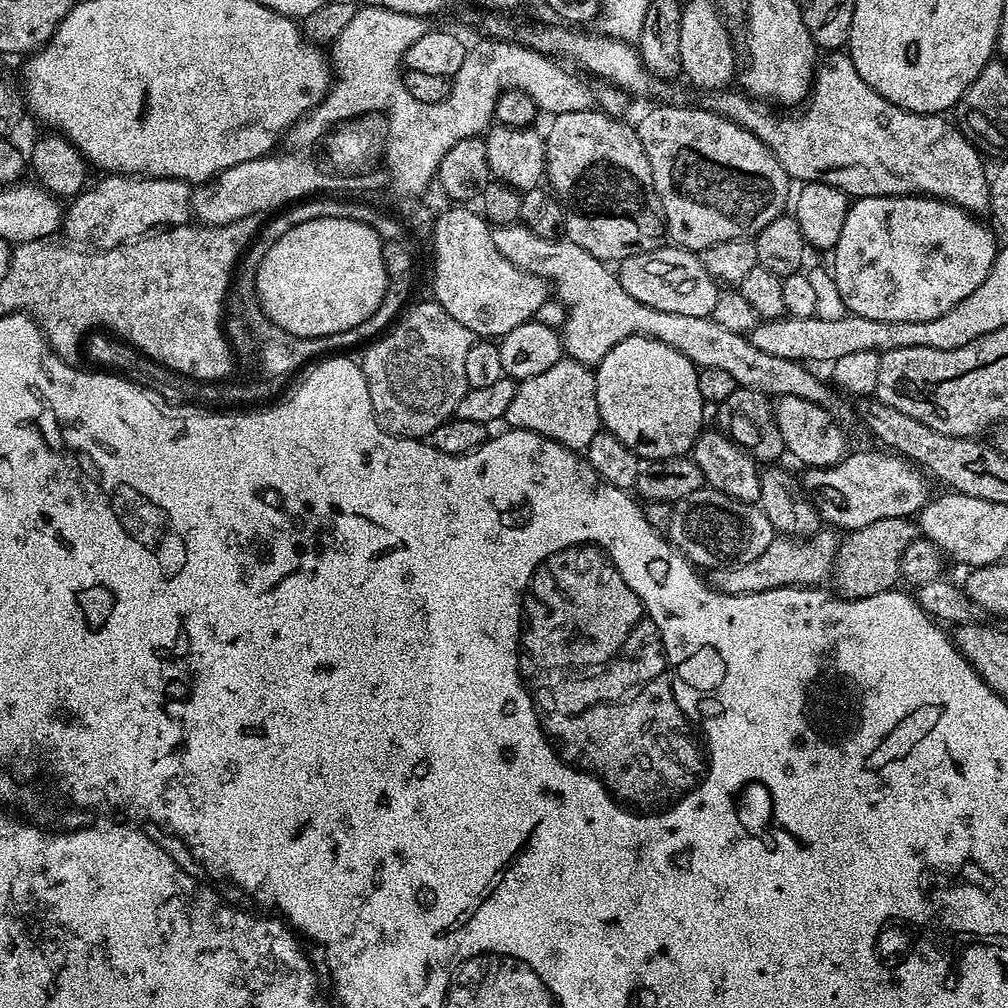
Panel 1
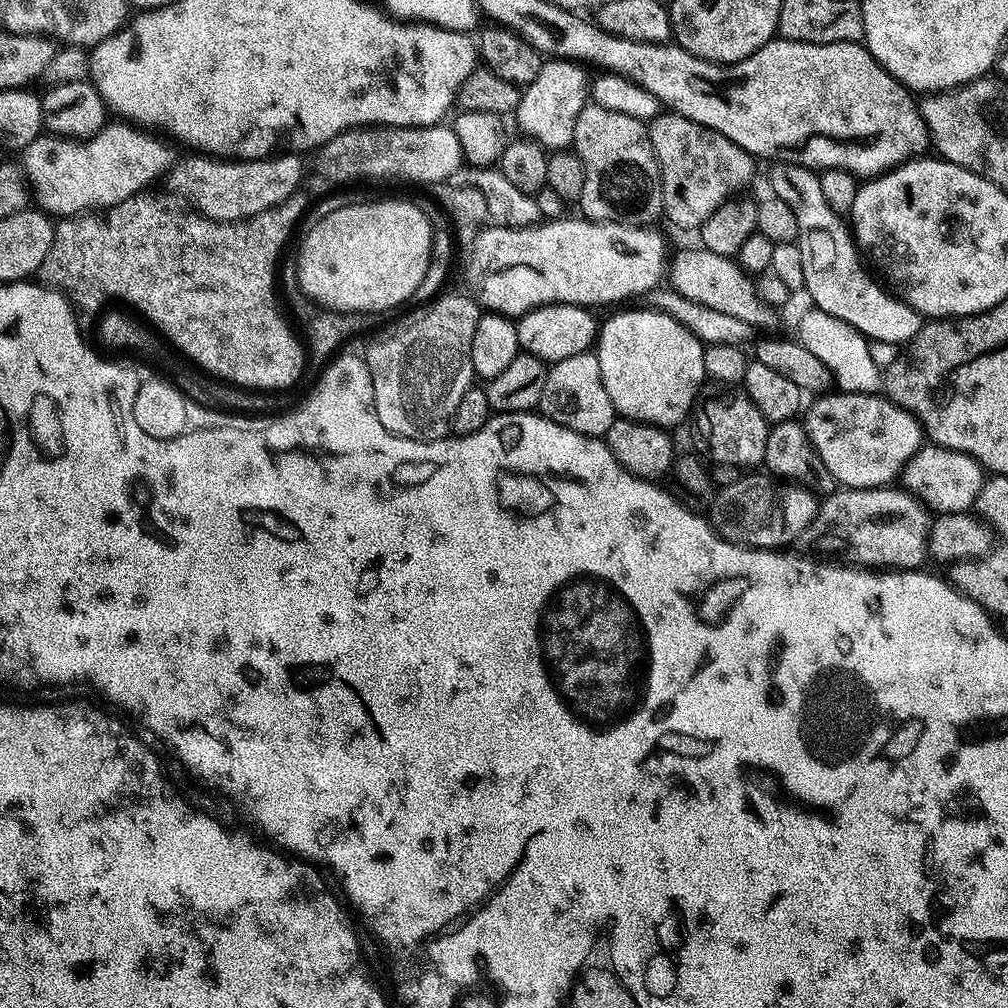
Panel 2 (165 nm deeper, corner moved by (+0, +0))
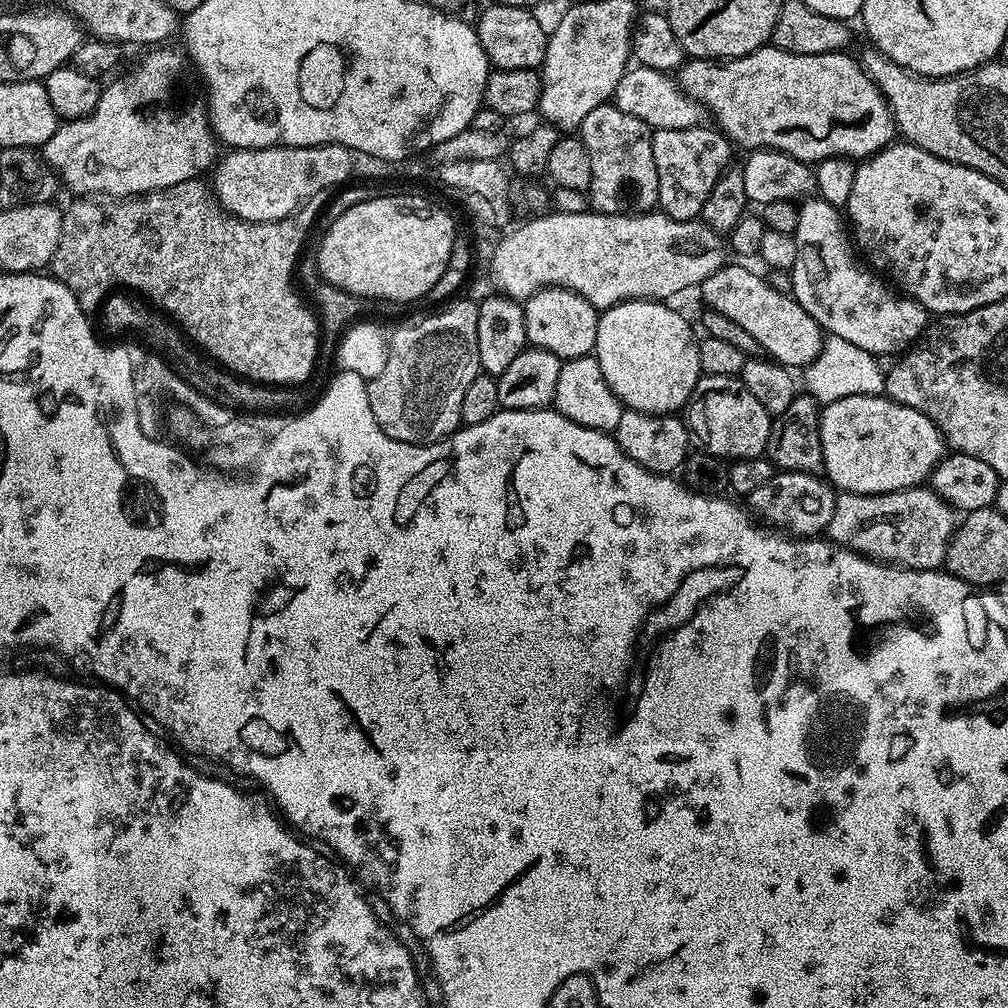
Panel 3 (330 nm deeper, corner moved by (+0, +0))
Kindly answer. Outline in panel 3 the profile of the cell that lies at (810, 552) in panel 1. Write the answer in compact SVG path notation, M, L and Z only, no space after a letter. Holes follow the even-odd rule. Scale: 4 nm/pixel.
M931 486L902 488L893 492L841 491L836 497L834 518L830 518L826 536L874 560L905 568L939 569L947 561L948 547L957 527L957 509Z

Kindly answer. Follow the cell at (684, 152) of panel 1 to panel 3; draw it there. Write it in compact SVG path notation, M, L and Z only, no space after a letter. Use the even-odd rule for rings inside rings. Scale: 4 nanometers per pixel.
M719 127L704 128L657 128L652 133L654 146L654 162L658 166L658 198L659 207L676 220L691 220L699 217L706 206L706 198L710 198L710 190L718 182L718 178L729 167L733 145Z

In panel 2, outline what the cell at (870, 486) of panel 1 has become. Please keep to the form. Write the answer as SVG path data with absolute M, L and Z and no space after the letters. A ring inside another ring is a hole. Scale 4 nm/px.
M931 442L925 443L906 461L898 476L903 491L909 492L925 508L936 514L968 512L984 488L985 479L985 469L981 468L973 456Z

